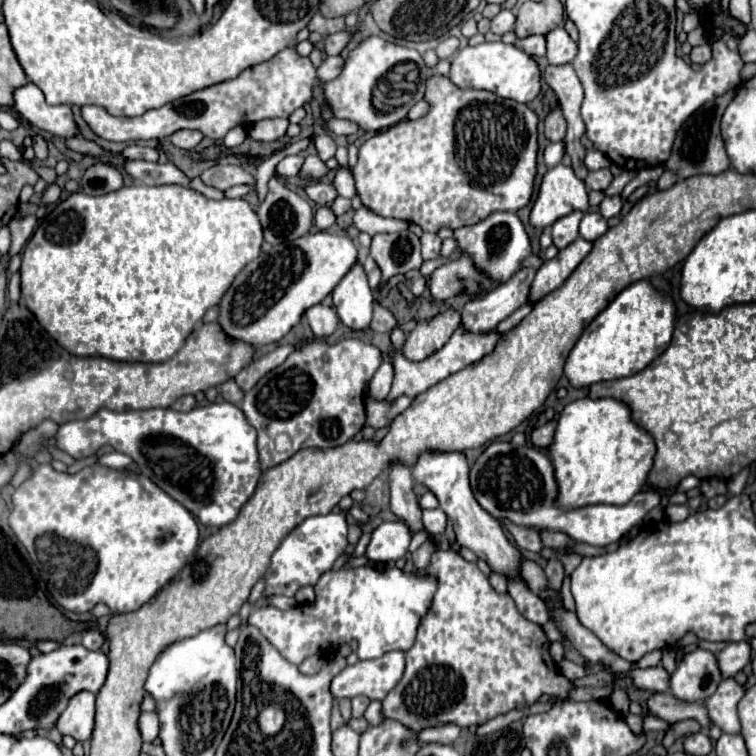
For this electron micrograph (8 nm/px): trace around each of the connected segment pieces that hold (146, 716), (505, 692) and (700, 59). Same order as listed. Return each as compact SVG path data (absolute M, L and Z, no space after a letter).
M144 712L140 716L140 732L144 742L154 742L158 738L158 732L160 732L158 712Z
M438 550L432 556L428 572L438 578L438 590L434 594L432 608L418 628L414 646L406 652L406 672L402 680L382 700L386 718L398 720L414 732L420 732L422 728L438 728L450 722L468 728L484 724L486 720L514 708L530 706L542 694L566 696L572 682L562 676L558 664L550 658L550 642L542 628L524 620L524 616L516 612L514 600L508 594L498 594L476 564L464 560L454 550Z
M710 44L696 46L696 48L692 48L692 52L690 52L690 60L692 60L694 64L706 64L710 58L712 58L712 46L710 46Z

